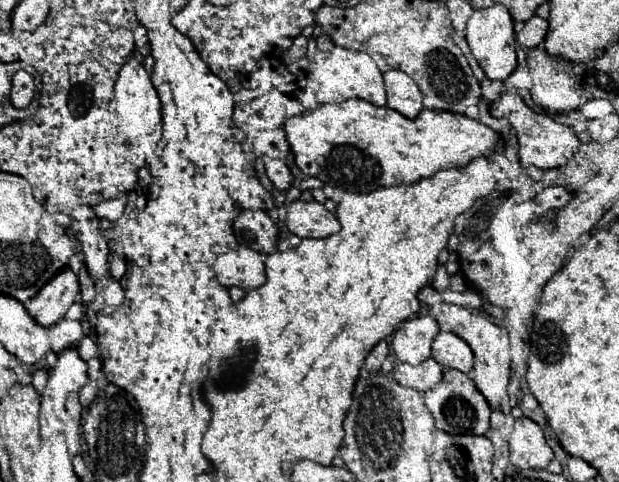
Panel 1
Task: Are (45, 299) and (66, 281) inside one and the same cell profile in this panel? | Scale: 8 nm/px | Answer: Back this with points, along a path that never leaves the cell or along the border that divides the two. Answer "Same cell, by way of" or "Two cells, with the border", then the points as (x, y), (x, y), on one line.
Same cell, by way of (45, 298), (58, 285)

